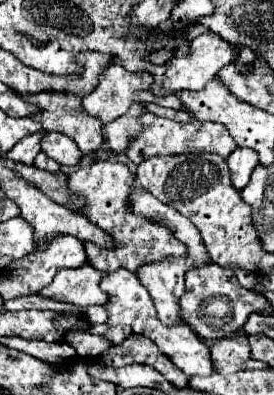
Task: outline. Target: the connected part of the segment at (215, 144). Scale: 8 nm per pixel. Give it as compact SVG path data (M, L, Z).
M144 114L142 118L144 124L144 132L140 136L136 136L126 152L126 156L134 162L140 164L142 160L148 160L152 156L174 156L174 154L198 154L198 152L214 152L222 158L228 158L234 148L236 142L232 140L230 132L216 122L200 122L200 120L190 120L190 122L176 122L170 118L160 118L156 114Z

